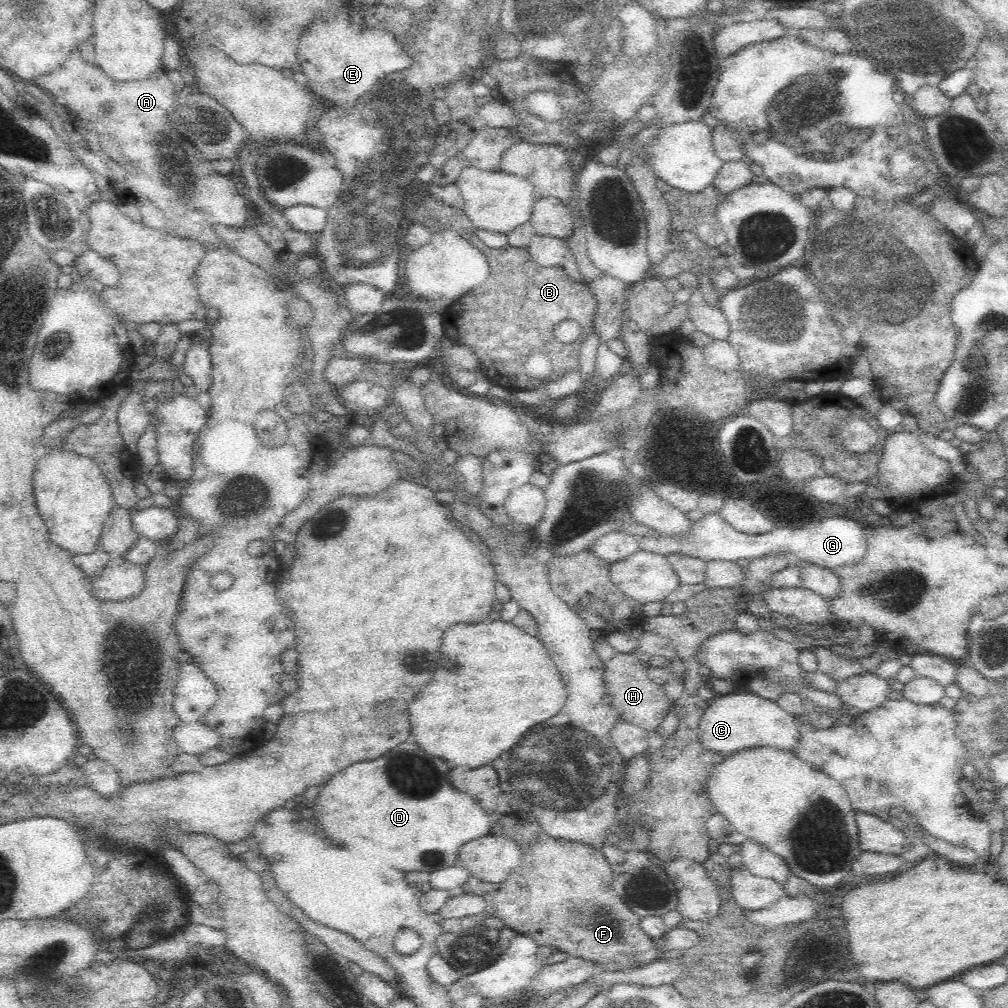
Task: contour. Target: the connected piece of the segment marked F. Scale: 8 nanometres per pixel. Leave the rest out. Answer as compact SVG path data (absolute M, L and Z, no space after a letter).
M519 809L513 813L502 814L493 823L494 828L489 834L498 834L494 830L500 828L504 837L519 844L523 850L524 862L523 869L519 873L510 875L505 881L487 883L470 875L468 882L461 886L464 893L474 892L484 897L485 913L489 917L502 921L504 928L510 928L516 934L526 934L539 946L567 952L569 956L600 964L604 969L627 970L650 964L653 960L660 958L658 942L644 933L640 918L615 893L613 887L615 873L610 869L610 864L600 849L584 843L551 838L541 826L538 826L538 819L530 810Z

